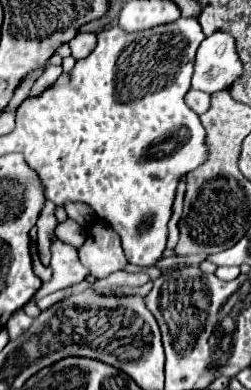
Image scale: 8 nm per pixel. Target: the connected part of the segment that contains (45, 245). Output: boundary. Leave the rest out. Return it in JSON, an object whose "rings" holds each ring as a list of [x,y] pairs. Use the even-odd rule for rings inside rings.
{"rings":[[[48,201],[44,205],[40,217],[38,217],[38,223],[36,223],[36,227],[38,227],[38,241],[36,241],[36,245],[38,245],[40,257],[50,257],[52,237],[54,237],[54,231],[58,227],[58,219],[54,217],[54,211],[56,211],[54,203]]]}

